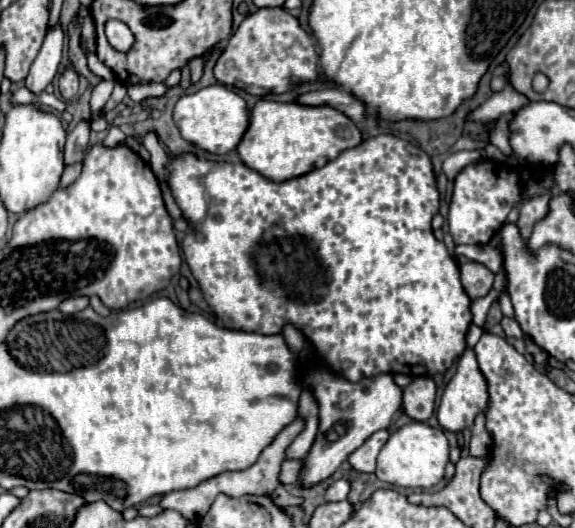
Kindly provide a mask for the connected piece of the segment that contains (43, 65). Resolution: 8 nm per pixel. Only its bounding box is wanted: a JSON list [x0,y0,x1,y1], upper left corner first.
[26,22,64,92]

